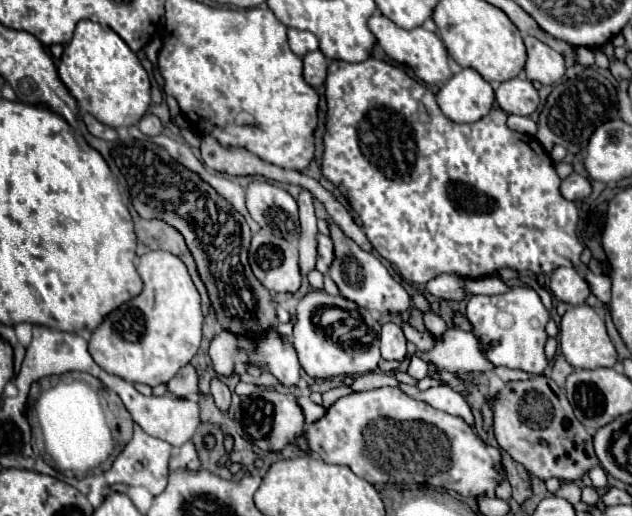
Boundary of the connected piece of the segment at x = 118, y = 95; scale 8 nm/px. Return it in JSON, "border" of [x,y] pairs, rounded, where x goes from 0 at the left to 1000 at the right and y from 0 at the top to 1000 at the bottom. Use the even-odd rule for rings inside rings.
{"border":[[[128,39],[122,47],[116,78],[112,78],[112,85],[103,89],[100,109],[93,116],[93,151],[106,167],[112,186],[122,194],[122,205],[128,213],[141,217],[157,236],[163,236],[176,248],[214,244],[239,202],[239,155],[236,155],[233,136],[223,128],[220,112],[214,109],[214,101],[179,58],[163,54],[160,47],[144,43],[144,39]]]}

